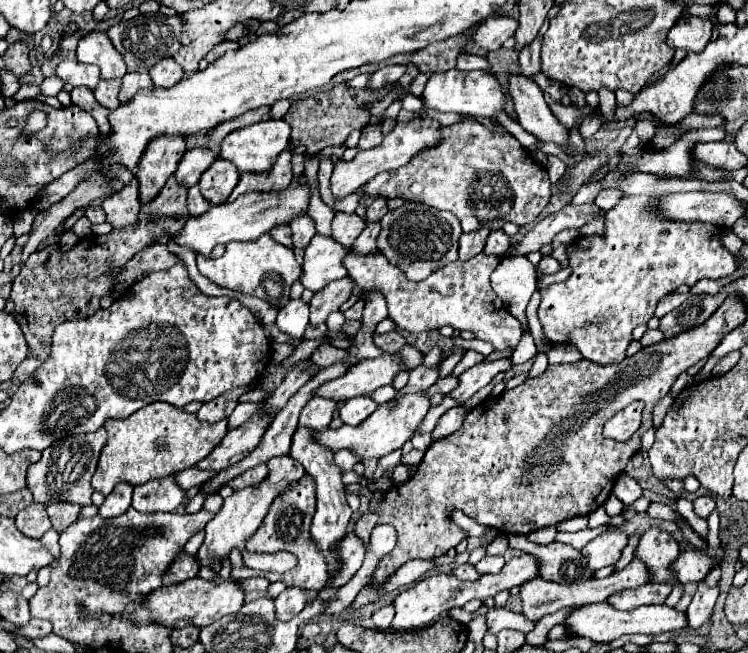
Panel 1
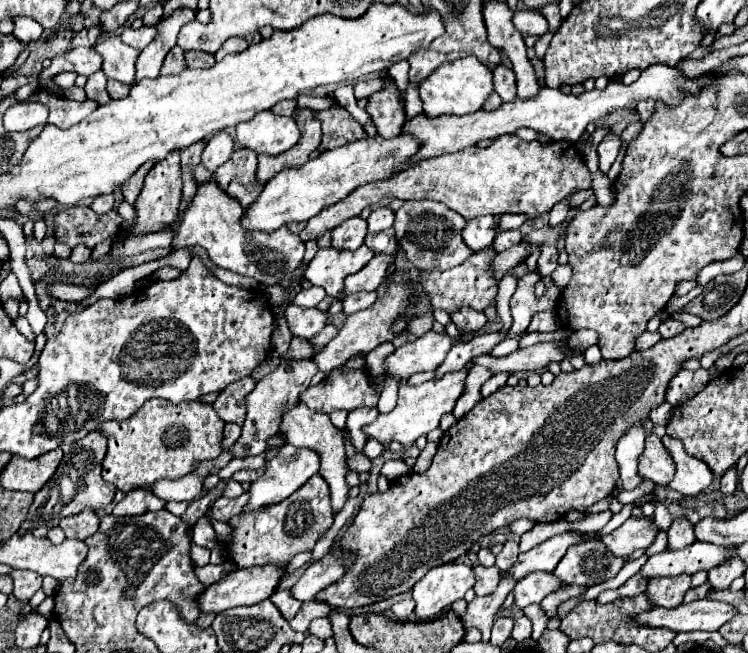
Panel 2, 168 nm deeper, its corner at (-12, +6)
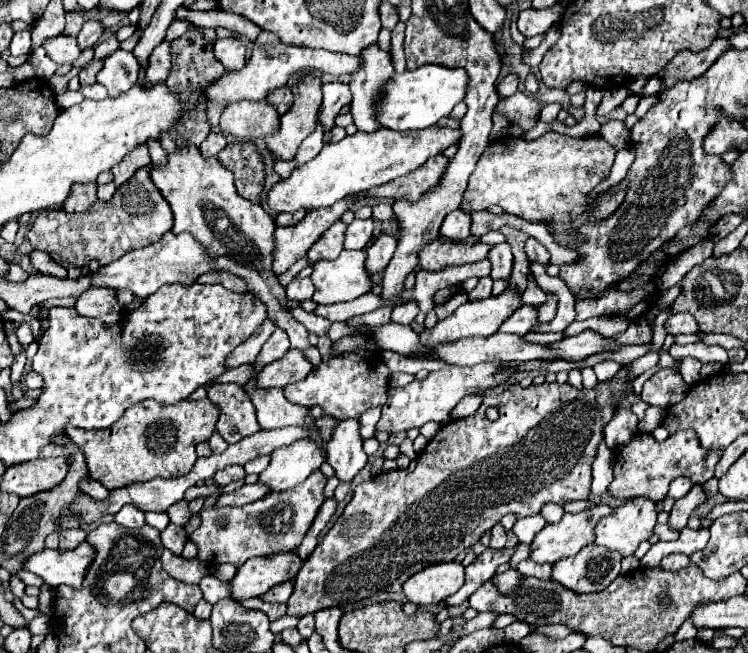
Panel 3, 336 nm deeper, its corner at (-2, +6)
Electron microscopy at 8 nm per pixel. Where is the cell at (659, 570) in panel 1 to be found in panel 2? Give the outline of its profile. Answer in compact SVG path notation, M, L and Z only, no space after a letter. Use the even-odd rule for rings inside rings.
M676 518L668 530L668 550L680 550L696 542L694 526L688 518Z

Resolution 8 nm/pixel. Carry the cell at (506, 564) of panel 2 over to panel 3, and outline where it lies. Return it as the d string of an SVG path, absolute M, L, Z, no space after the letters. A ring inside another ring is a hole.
M496 524L492 528L492 540L490 540L490 546L488 548L490 550L502 550L504 544L506 544L506 530L500 524Z

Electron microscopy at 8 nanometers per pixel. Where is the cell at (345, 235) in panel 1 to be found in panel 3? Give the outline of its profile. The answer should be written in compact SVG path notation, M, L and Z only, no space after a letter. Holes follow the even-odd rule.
M338 220L336 224L332 224L320 238L318 242L308 250L308 260L336 260L338 254L344 248L344 232L346 232L346 224L342 220Z

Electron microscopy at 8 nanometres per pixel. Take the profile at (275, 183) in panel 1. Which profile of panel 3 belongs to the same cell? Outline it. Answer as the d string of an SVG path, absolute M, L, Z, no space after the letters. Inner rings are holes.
M306 76L302 82L292 86L294 104L280 118L278 136L266 138L266 150L272 160L292 160L302 140L316 128L316 112L322 102L322 84L316 76Z

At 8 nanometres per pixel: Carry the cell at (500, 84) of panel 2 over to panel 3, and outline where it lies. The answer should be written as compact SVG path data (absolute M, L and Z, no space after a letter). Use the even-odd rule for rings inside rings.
M508 74L508 76L496 86L496 90L498 90L498 96L500 96L500 98L512 96L512 94L518 90L518 76L516 76L516 74Z

